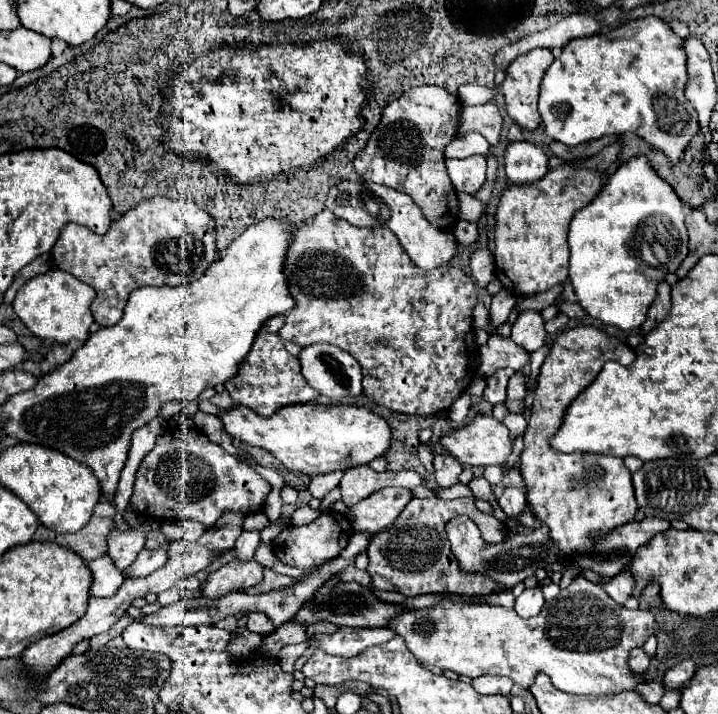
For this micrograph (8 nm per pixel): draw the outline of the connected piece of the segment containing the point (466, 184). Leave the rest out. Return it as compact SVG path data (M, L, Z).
M471 155L465 159L447 159L445 163L451 183L455 185L457 191L473 195L485 183L485 157L483 155Z

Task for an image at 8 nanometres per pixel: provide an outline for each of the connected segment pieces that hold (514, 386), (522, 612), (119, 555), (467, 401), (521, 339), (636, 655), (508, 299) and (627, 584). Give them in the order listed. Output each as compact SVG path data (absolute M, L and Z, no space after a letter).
M513 373L513 377L509 379L509 387L507 387L507 399L523 399L525 397L525 377L523 373Z
M539 587L525 589L525 591L517 597L517 601L515 601L515 611L517 611L519 617L529 619L529 617L539 615L543 603L545 603L545 599L543 599L543 593L541 593Z
M139 527L139 529L127 529L127 531L117 531L113 529L107 537L107 553L113 561L113 565L119 571L125 571L125 567L129 567L135 561L135 555L139 555L139 551L145 545L145 535L147 535L147 527Z
M463 393L463 395L461 395L461 397L451 405L449 419L455 421L455 423L461 423L461 421L467 419L469 409L471 409L471 395L469 395L469 393Z
M525 309L517 315L513 329L511 329L511 339L525 347L527 351L537 351L545 343L545 321L539 311Z
M635 647L635 649L631 651L629 663L631 663L631 667L633 667L635 673L645 673L647 667L649 667L649 663L651 663L651 659L653 659L653 657L647 655L643 647Z
M501 289L497 295L493 295L493 303L489 309L491 311L491 325L499 327L501 323L505 323L513 305L515 305L515 297L507 289Z
M627 571L615 575L615 577L609 579L607 583L599 583L599 587L603 587L605 593L607 593L613 601L617 601L617 603L625 603L627 597L631 597L633 585L635 585L635 583L631 583L631 577L627 575Z

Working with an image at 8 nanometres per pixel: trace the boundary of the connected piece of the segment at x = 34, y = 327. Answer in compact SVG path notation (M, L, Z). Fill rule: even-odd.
M51 269L47 273L35 275L17 291L13 309L35 337L55 343L69 343L71 339L85 343L89 337L89 327L93 323L91 315L93 299L95 299L95 289L91 285L75 279L71 273L65 273L61 269Z

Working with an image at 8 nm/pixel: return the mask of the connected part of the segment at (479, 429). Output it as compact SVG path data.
M477 415L463 429L441 439L441 445L463 465L505 465L513 451L509 429L487 415Z

